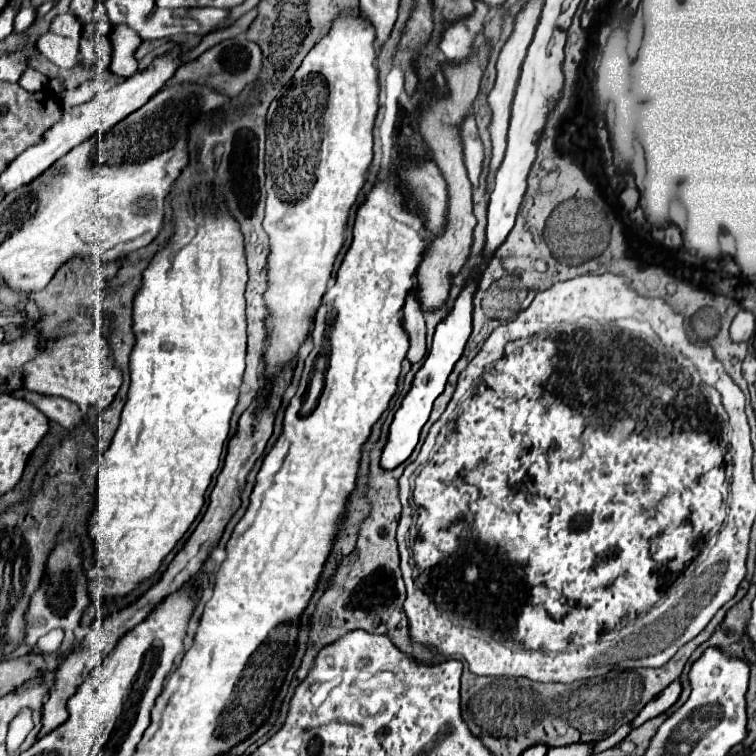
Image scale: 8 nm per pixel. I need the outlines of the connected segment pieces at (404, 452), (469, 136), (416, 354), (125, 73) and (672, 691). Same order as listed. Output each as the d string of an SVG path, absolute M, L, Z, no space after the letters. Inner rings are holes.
M473 280L463 288L463 292L459 294L459 298L455 300L455 306L453 310L449 312L449 316L437 326L435 330L435 336L433 336L433 346L431 346L431 352L423 364L423 368L417 372L415 380L413 380L413 386L409 390L409 394L405 396L401 408L397 410L395 418L393 418L393 424L389 428L389 440L383 448L383 454L381 454L381 466L385 470L391 470L391 468L397 468L401 462L405 462L413 448L417 446L419 442L419 432L421 428L425 426L425 422L429 420L429 414L431 414L431 406L435 402L435 398L443 392L445 384L447 384L447 376L451 374L455 362L461 358L463 354L463 348L465 348L465 342L471 334L471 300L473 300L473 294L475 294L475 288L477 284L473 284Z
M469 114L463 120L463 124L461 124L461 138L463 138L463 156L465 156L465 166L467 166L467 172L469 172L469 180L477 188L485 154L483 154L483 142L479 138L473 114Z
M411 290L407 300L405 300L403 326L405 326L409 340L411 340L407 360L411 364L415 364L425 356L425 350L427 350L425 348L425 320L423 320L423 310L421 310L419 300L417 300L417 290Z
M115 24L109 38L113 46L113 58L109 70L121 78L133 76L137 72L135 52L143 40L131 28L125 28L125 24Z
M675 680L673 684L669 684L659 696L655 696L655 698L639 712L639 716L633 720L633 728L635 728L635 726L641 726L643 722L647 722L647 720L663 714L665 710L669 710L669 708L677 702L679 694L681 694L681 682Z

